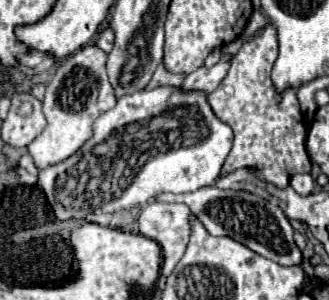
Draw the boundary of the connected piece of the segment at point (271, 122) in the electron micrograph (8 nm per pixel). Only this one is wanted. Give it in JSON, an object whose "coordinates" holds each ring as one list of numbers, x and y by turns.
{"coordinates":[[268,26,258,36,246,40,232,60,228,76,208,96,214,114,234,130,234,148,224,164,224,172,250,168,264,182,286,188,296,174,312,170,306,152,306,126,302,120,296,90,278,94,270,80,272,64,278,56,276,28]]}

